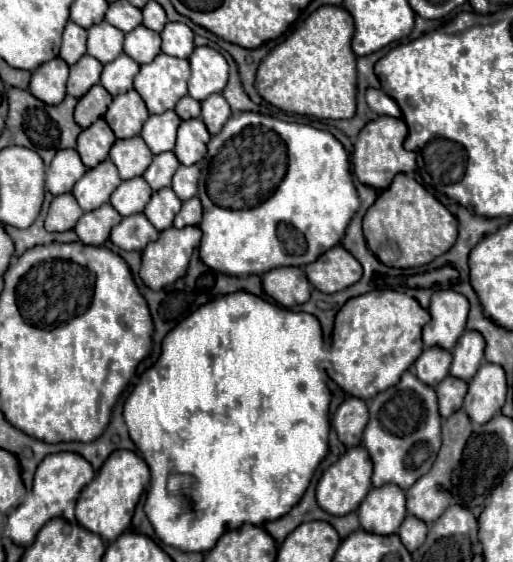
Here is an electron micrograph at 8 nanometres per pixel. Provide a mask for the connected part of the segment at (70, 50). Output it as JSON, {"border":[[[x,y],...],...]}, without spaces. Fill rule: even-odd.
{"border":[[[69,20],[67,26],[65,26],[65,32],[63,32],[63,44],[61,44],[59,56],[61,56],[69,66],[75,64],[75,62],[87,52],[85,42],[87,42],[87,30]]]}

